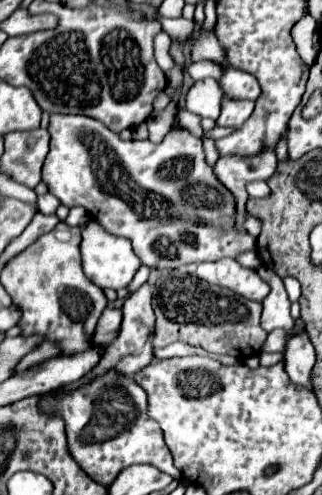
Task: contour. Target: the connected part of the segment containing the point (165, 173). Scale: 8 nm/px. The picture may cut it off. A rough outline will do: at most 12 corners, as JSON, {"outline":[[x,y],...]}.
{"outline":[[50,115],[42,181],[146,267],[254,249],[202,141]]}

